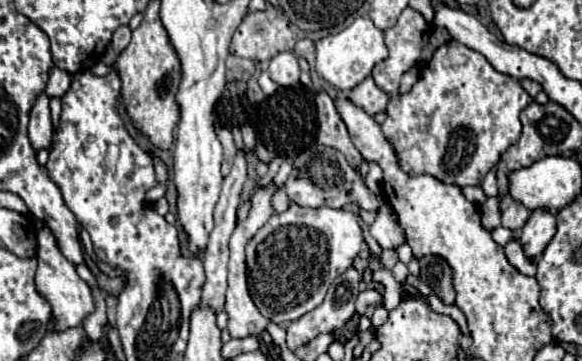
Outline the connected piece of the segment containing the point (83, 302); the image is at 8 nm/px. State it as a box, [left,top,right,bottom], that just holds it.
[36,221,96,329]

